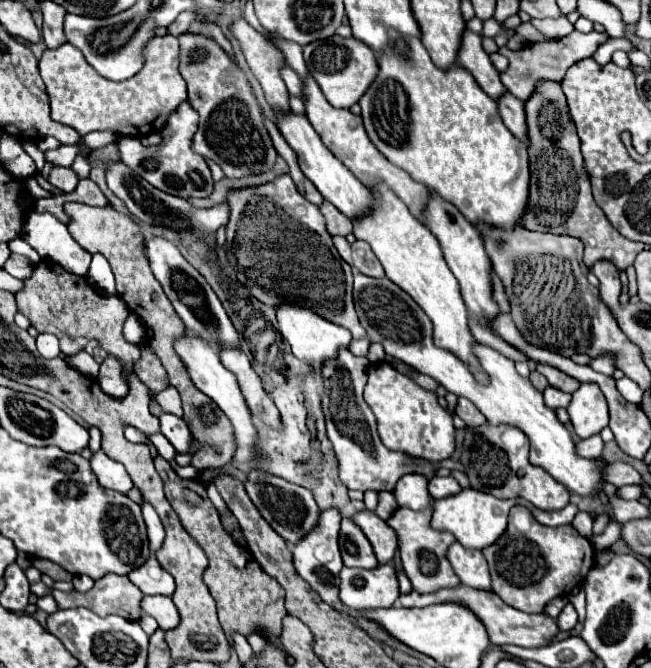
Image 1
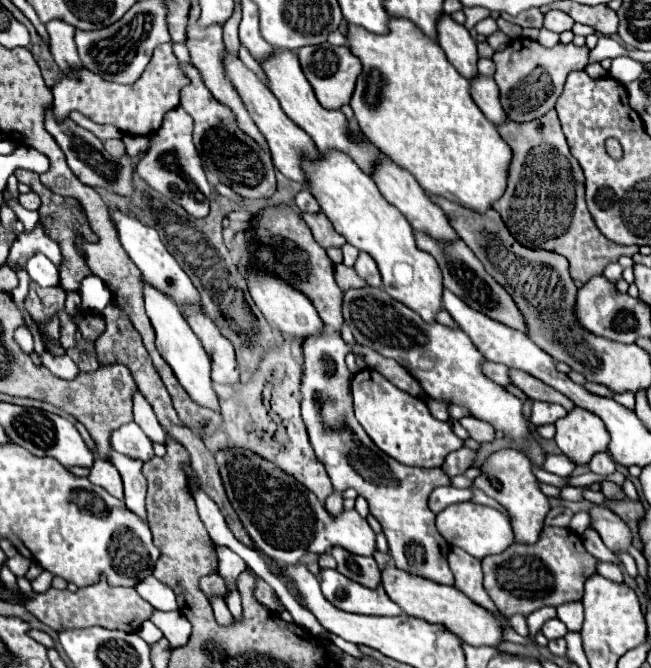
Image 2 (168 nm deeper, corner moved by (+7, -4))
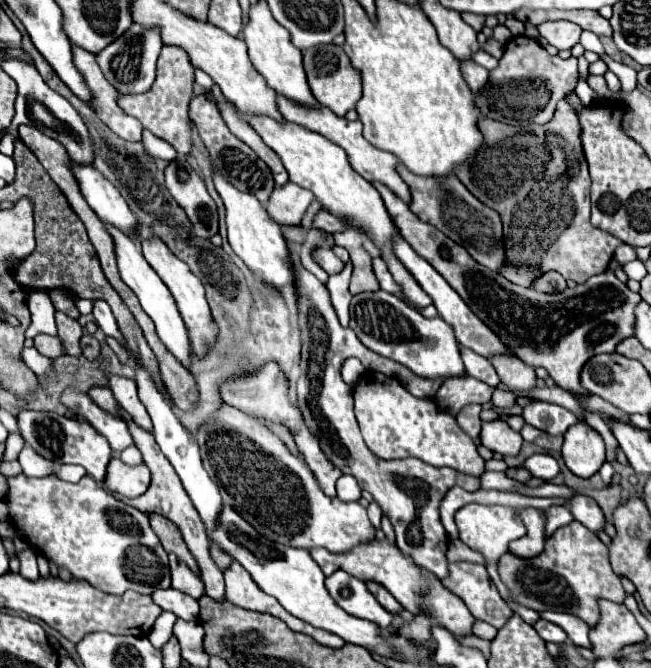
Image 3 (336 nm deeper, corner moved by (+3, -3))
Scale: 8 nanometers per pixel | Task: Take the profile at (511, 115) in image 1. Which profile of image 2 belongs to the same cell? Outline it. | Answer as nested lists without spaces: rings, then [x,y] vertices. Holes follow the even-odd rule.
[[[474,76],[470,80],[470,96],[490,122],[502,124],[508,120],[504,116],[504,108],[500,108],[500,94],[492,76]]]

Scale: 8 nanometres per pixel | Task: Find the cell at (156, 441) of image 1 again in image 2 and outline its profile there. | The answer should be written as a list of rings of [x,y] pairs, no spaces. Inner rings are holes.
[[[136,422],[124,424],[120,430],[114,430],[110,436],[110,444],[116,452],[140,458],[144,462],[154,458],[152,442],[148,440],[148,436],[144,436],[144,432],[136,426]]]

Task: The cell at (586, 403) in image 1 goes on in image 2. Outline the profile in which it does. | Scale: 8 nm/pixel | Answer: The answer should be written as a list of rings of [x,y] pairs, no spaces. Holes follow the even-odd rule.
[[[576,406],[568,416],[556,422],[554,440],[568,460],[576,466],[584,466],[594,454],[608,450],[610,436],[600,418]]]

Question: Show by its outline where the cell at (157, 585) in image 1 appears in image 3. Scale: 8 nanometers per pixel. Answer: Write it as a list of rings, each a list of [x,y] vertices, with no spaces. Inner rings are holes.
[[[172,587],[160,589],[152,593],[152,599],[156,605],[160,605],[164,611],[174,613],[180,619],[192,621],[198,617],[198,601],[192,599],[190,595],[184,595],[182,591],[176,591]]]

